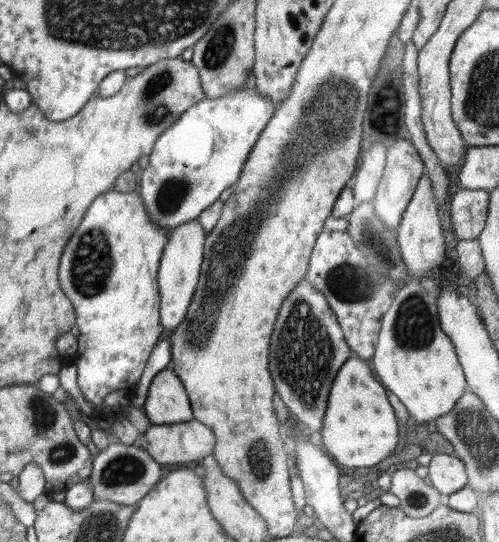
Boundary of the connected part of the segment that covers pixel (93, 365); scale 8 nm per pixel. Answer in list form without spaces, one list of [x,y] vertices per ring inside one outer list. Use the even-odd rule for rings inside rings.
[[[114,189],[107,193],[98,195],[92,204],[87,208],[86,214],[82,217],[82,222],[78,226],[78,230],[72,234],[72,238],[68,240],[62,260],[60,260],[60,287],[64,290],[64,295],[71,301],[75,308],[76,326],[80,334],[77,336],[77,383],[82,396],[88,403],[93,405],[95,413],[101,415],[103,412],[104,397],[116,390],[127,390],[133,394],[136,390],[141,374],[144,372],[146,361],[154,348],[154,345],[163,336],[162,324],[160,324],[160,294],[158,294],[157,273],[161,256],[168,242],[168,234],[172,228],[162,228],[154,224],[147,215],[143,200],[138,190],[132,192],[118,192]]]

